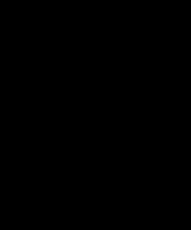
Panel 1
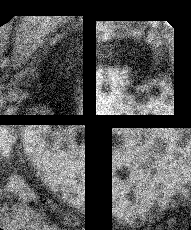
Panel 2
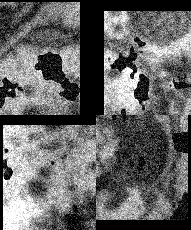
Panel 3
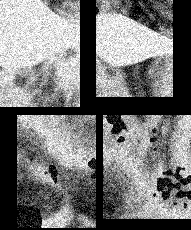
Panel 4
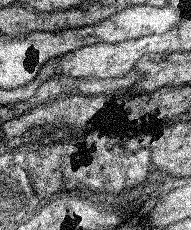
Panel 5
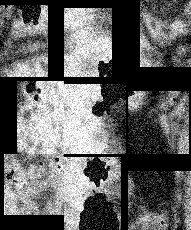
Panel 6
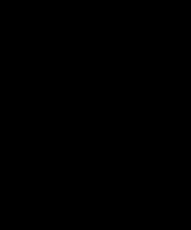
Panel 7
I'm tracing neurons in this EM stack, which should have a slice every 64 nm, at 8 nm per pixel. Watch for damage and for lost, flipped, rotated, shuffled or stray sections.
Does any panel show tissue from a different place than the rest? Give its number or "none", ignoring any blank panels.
5

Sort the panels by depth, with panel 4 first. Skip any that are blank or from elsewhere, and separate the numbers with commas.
4, 3, 2, 6

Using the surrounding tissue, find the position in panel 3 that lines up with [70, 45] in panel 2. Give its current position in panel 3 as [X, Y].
[157, 165]

